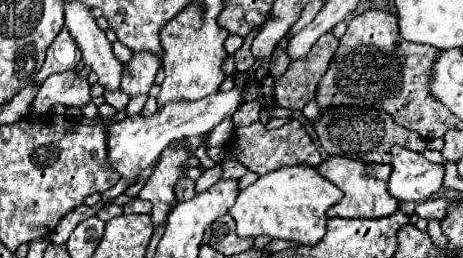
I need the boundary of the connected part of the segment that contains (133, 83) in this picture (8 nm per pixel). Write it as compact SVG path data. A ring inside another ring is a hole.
M133 52L131 60L123 66L123 84L121 90L127 92L131 98L149 94L153 86L155 74L161 68L161 58L153 52Z

